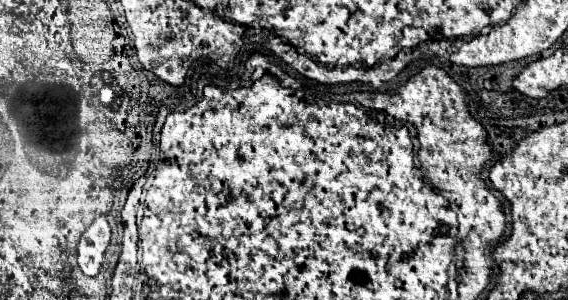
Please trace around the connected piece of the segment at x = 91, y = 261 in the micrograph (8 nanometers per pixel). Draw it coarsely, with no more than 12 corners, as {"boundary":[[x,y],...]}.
{"boundary":[[99,216],[79,240],[79,268],[97,276],[111,242]]}

